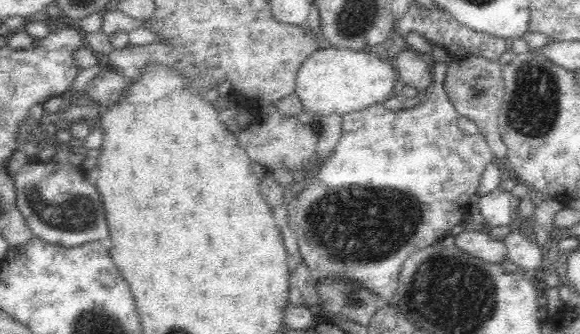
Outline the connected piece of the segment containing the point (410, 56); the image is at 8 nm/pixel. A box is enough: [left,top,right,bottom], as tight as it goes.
[394,49,434,92]

